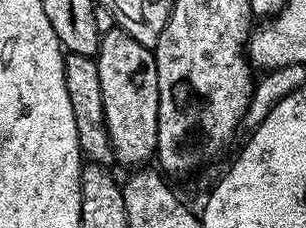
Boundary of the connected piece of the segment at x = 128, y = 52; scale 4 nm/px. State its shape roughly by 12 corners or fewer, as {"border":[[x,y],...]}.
{"border":[[126,29],[96,55],[113,160],[154,160],[159,71]]}

